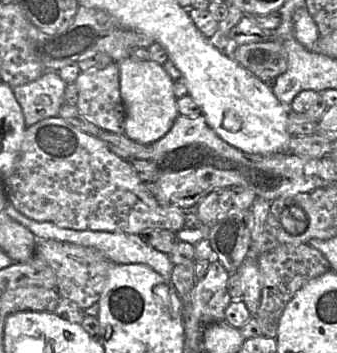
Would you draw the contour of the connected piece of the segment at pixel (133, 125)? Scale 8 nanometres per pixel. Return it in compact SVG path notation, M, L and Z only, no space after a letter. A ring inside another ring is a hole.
M128 57L118 63L120 93L125 108L125 136L141 144L152 144L162 138L177 118L177 97L173 91L173 79L162 65Z

